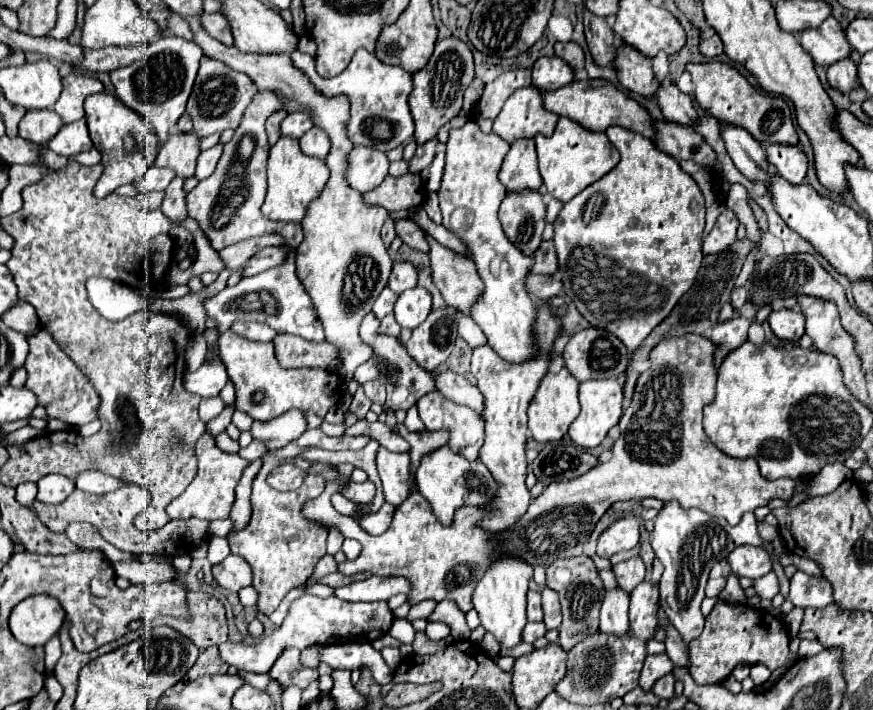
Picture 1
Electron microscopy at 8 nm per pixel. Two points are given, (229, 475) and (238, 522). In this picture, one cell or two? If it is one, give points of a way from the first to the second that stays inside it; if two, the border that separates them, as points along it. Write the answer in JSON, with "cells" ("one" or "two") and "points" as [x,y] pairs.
{"cells":"two","points":[[228,521],[233,503],[235,502],[236,486],[240,481],[241,475],[244,473],[245,467],[248,467],[249,463]]}

